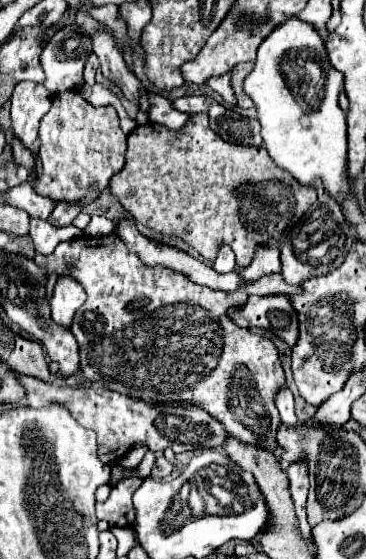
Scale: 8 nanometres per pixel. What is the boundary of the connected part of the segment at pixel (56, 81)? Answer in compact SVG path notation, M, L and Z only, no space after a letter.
M68 27L58 29L48 39L40 55L40 63L46 73L44 87L50 93L82 87L82 71L90 53L90 35L84 37L80 31L70 31Z

